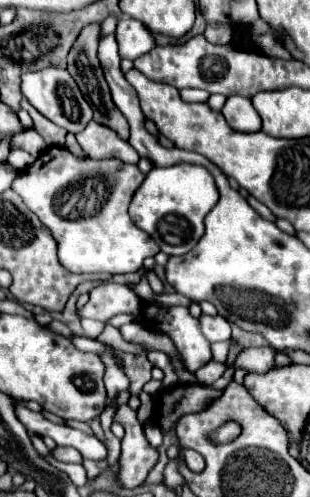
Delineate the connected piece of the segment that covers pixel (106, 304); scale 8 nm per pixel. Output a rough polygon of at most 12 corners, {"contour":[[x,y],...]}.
{"contour":[[99,284],[79,318],[109,320],[139,312],[141,302],[127,286]]}

